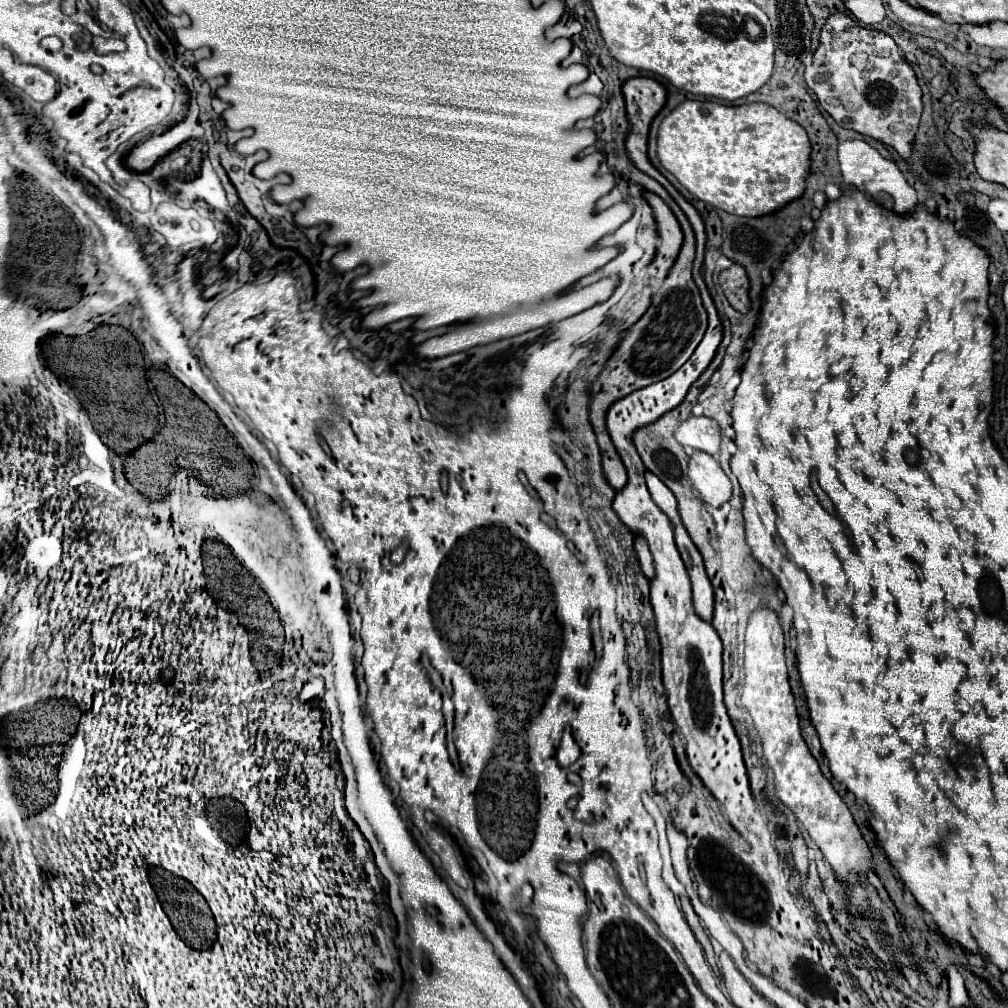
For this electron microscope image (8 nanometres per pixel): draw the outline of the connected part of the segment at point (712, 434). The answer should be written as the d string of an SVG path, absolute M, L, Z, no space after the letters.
M689 417L679 425L675 431L675 439L683 447L691 447L697 451L705 451L713 457L719 457L719 445L721 445L721 429L717 421L709 417Z

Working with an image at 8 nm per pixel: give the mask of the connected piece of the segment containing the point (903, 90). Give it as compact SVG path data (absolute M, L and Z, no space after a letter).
M835 13L827 19L819 47L813 55L813 65L805 67L805 81L809 89L817 95L821 107L845 129L853 129L861 135L873 137L887 147L893 147L905 161L911 159L911 143L915 139L919 117L923 111L921 103L921 87L911 65L899 55L899 47L895 41L875 29L859 27L847 13Z

